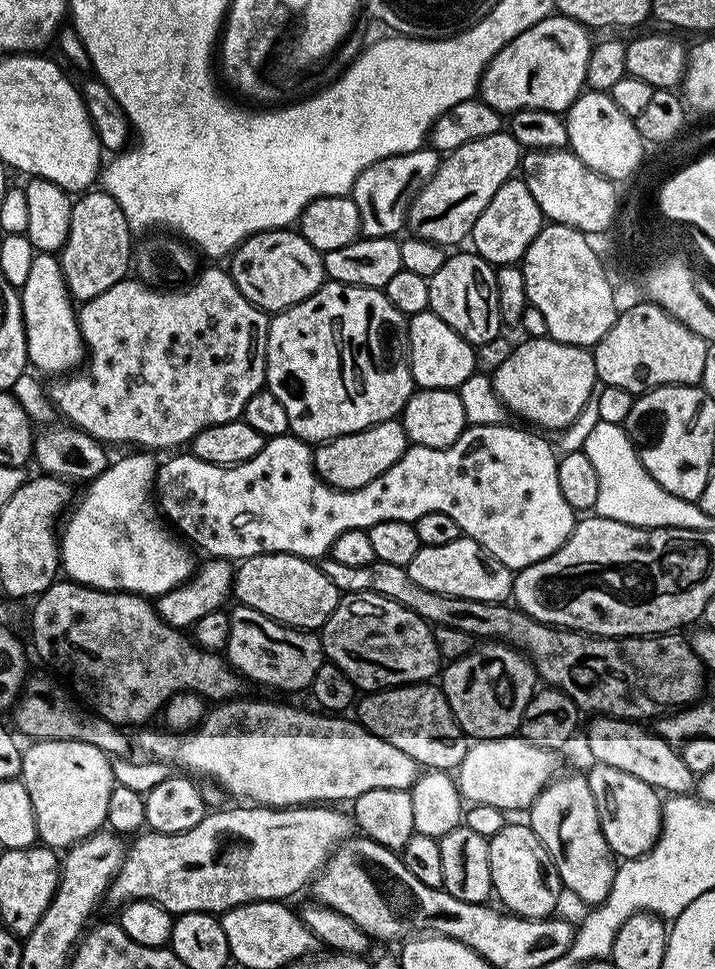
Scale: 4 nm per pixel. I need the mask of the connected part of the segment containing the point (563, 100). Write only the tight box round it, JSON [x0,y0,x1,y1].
[479,14,594,114]

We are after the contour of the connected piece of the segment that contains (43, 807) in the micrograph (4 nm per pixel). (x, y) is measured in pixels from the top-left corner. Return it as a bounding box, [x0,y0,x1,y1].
[19,739,114,850]

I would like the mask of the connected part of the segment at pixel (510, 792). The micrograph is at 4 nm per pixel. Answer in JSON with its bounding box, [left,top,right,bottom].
[454,734,560,814]

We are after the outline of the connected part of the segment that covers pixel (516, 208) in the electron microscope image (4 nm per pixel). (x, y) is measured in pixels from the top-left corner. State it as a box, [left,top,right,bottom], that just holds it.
[470,178,545,266]

